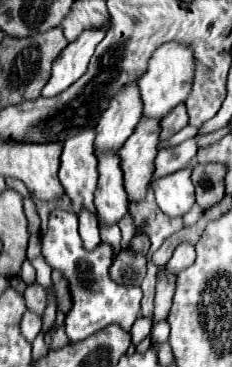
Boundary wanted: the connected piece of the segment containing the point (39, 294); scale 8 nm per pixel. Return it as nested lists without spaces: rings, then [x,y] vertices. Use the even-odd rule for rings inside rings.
[[[33,282],[33,284],[27,286],[27,290],[25,290],[27,308],[33,310],[37,316],[43,316],[45,308],[47,308],[47,296],[49,296],[49,290],[45,290],[39,282]]]

